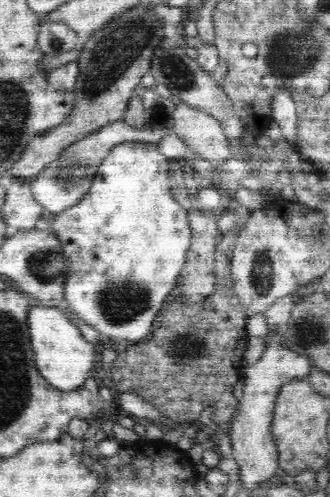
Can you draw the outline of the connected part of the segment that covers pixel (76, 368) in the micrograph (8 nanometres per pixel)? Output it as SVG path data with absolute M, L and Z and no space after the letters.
M32 306L28 313L28 330L31 348L35 352L35 366L40 375L56 389L74 391L90 377L90 369L96 362L97 351L78 327L66 317L60 308Z

